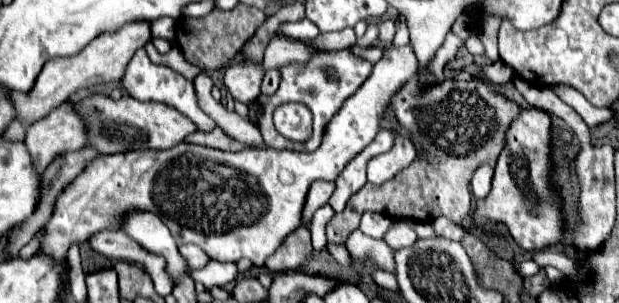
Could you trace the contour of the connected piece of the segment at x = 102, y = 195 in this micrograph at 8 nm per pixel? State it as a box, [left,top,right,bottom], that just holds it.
[38,43,416,267]

